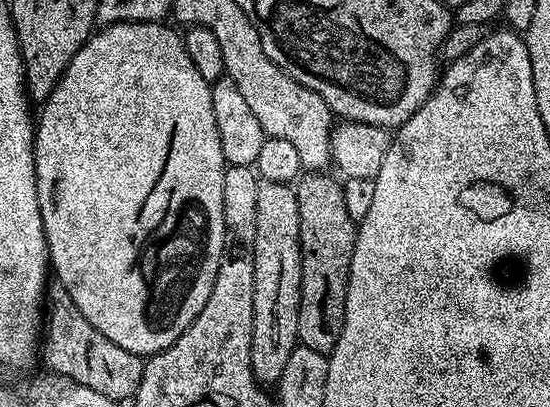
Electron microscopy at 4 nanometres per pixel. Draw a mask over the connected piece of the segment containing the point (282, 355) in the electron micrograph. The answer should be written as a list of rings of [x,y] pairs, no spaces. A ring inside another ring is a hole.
[[[259,181],[260,193],[256,198],[256,244],[254,245],[254,331],[252,332],[252,370],[254,378],[263,387],[273,387],[284,372],[284,364],[288,364],[288,356],[292,356],[298,340],[298,313],[300,312],[300,292],[302,291],[302,249],[300,248],[300,204],[295,187],[290,184]]]

